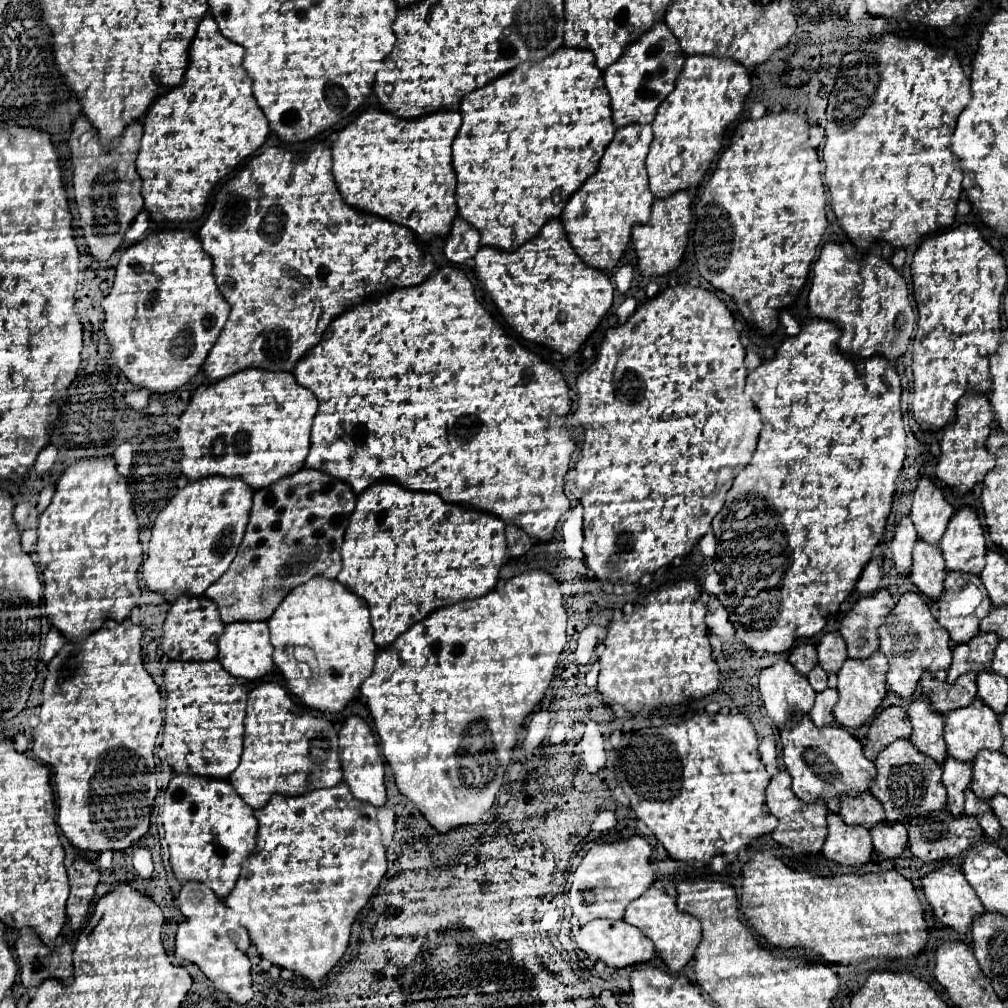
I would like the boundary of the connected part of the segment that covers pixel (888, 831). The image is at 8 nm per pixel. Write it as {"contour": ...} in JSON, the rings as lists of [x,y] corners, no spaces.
{"contour":[[[878,822],[870,828],[870,836],[874,842],[874,850],[882,858],[896,858],[902,854],[908,838],[906,838],[906,826],[900,822],[888,824],[888,822]]]}

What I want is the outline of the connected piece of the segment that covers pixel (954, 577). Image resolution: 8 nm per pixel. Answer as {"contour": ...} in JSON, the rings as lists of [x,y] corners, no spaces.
{"contour":[[[948,572],[944,580],[944,590],[938,598],[938,624],[948,630],[954,644],[968,642],[974,634],[978,634],[980,620],[992,610],[992,602],[986,594],[986,588],[978,574],[966,572]]]}

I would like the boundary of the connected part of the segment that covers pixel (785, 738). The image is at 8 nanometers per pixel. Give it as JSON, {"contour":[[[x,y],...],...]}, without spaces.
{"contour":[[[792,714],[784,728],[780,728],[782,740],[782,758],[784,766],[792,776],[794,794],[812,802],[824,798],[826,802],[838,800],[842,794],[860,794],[868,790],[868,782],[874,778],[874,764],[864,756],[862,744],[848,734],[842,726],[814,726],[808,714]]]}

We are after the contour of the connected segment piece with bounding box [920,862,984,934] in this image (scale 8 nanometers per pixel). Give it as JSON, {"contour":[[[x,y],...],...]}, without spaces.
{"contour":[[[944,862],[940,864],[938,868],[934,868],[932,872],[928,872],[924,878],[920,878],[920,884],[922,884],[922,890],[924,890],[924,896],[926,900],[930,902],[934,914],[938,916],[938,920],[944,924],[944,926],[950,926],[954,930],[958,930],[960,934],[968,932],[970,930],[970,924],[972,924],[972,918],[976,914],[982,914],[984,906],[980,902],[980,898],[976,896],[976,892],[968,886],[968,882],[964,880],[962,872],[952,866],[950,862]]]}

